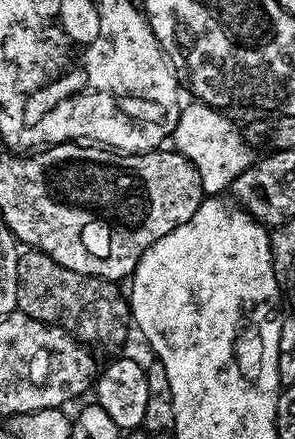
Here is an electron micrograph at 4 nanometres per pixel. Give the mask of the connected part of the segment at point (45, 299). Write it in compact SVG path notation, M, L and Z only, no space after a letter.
M38 250L24 251L17 262L18 311L29 314L29 318L34 320L64 328L88 346L122 346L127 336L127 323L131 320L131 308L119 288L122 287L114 280L102 280L77 274L77 270L67 270Z

